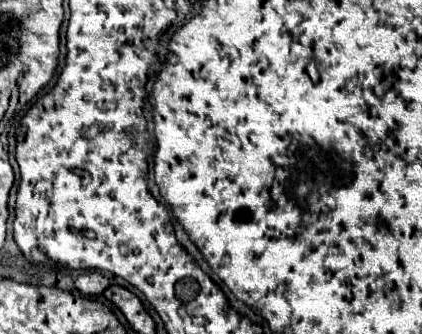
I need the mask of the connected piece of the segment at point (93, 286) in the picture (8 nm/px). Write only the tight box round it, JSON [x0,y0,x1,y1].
[75,272,109,296]

